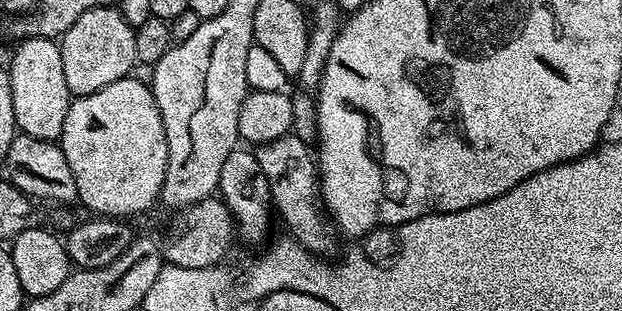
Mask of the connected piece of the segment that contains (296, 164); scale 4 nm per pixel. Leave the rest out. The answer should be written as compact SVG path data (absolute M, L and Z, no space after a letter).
M292 134L280 136L266 144L258 144L255 155L261 172L269 183L269 198L272 207L281 215L288 231L298 244L302 244L314 257L328 257L339 239L334 225L327 219L327 213L319 199L319 169L315 152L310 145L303 143Z

